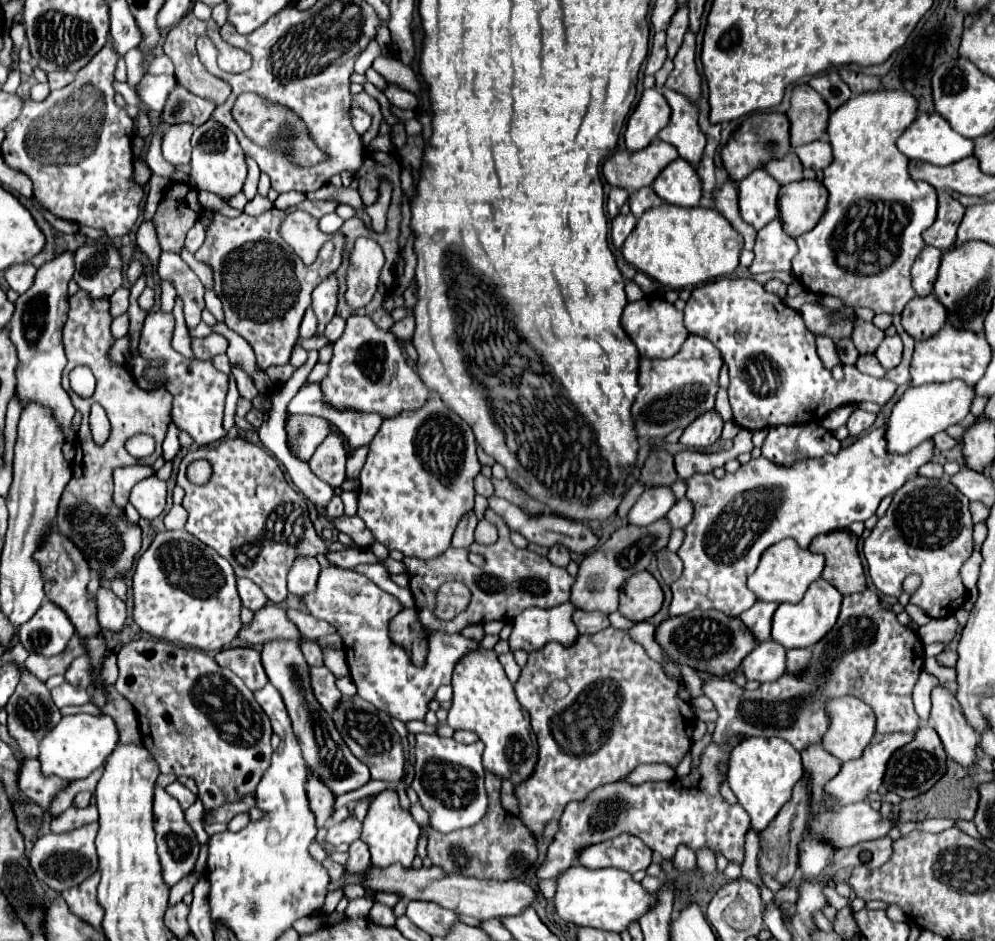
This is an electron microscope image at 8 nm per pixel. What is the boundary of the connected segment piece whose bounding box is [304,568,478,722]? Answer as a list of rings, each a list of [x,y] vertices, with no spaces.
[[[324,568],[318,578],[316,592],[304,598],[306,608],[318,620],[326,620],[342,638],[350,678],[356,692],[366,702],[384,710],[402,722],[424,720],[428,704],[442,684],[450,684],[452,670],[460,656],[478,648],[478,642],[462,636],[424,628],[428,656],[422,666],[414,666],[404,646],[390,640],[390,620],[402,610],[398,598],[380,590],[372,580],[344,568]]]

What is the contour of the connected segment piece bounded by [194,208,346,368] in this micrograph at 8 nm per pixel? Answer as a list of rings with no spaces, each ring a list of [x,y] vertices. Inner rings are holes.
[[[278,208],[260,216],[240,214],[238,218],[228,218],[216,212],[204,244],[194,254],[196,260],[212,268],[214,292],[222,300],[224,322],[252,346],[260,368],[286,364],[290,360],[298,342],[302,316],[310,306],[312,290],[342,264],[344,254],[346,238],[334,234],[324,246],[324,254],[306,266],[278,234],[278,226],[286,214],[288,210]]]

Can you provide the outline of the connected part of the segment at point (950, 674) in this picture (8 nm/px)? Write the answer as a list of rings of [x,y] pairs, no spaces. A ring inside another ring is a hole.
[[[938,664],[938,670],[936,670],[936,674],[933,674],[933,675],[938,678],[941,684],[947,681],[956,680],[956,677],[957,677],[955,667],[942,666],[940,664]]]

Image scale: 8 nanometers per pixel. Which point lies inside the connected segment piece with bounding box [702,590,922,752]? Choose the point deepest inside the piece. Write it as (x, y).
(868, 654)

